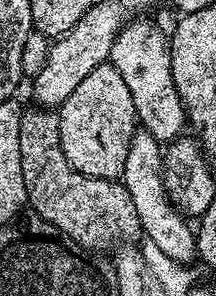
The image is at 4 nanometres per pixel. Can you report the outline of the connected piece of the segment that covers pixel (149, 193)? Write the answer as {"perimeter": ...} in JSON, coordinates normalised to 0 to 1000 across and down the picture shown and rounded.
{"perimeter":[[[657,426],[630,429],[616,466],[597,480],[597,520],[579,520],[579,561],[560,618],[597,642],[597,669],[616,669],[616,699],[634,709],[644,767],[657,794],[708,811],[713,828],[829,889],[880,895],[907,875],[907,774],[884,770],[847,720],[824,716],[773,669],[755,611],[755,500],[745,480]]]}

